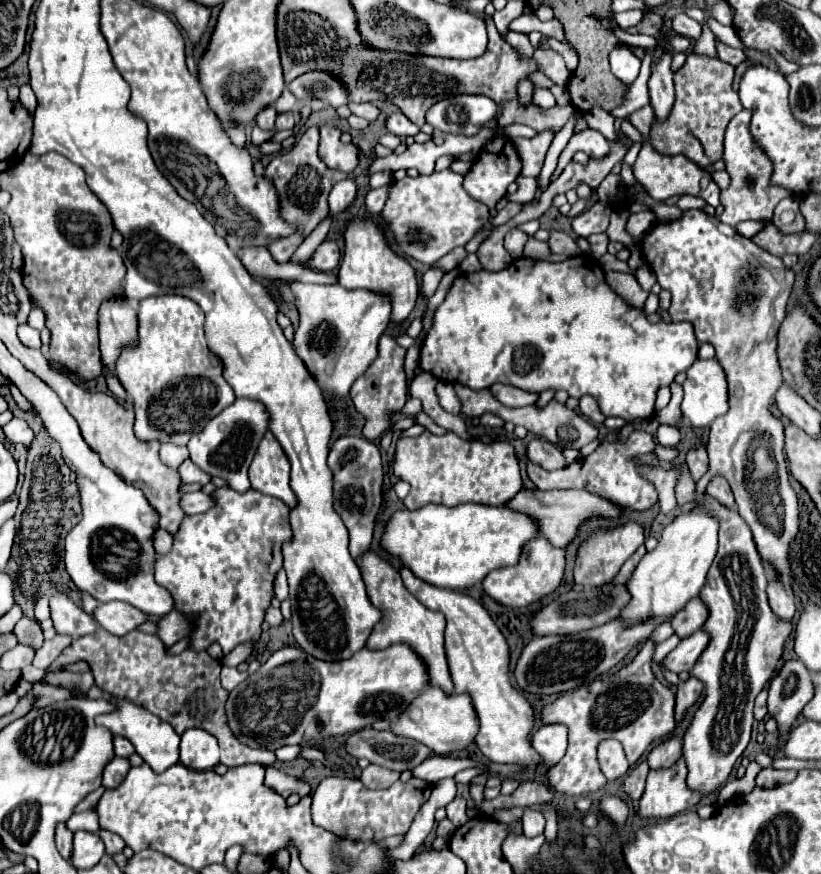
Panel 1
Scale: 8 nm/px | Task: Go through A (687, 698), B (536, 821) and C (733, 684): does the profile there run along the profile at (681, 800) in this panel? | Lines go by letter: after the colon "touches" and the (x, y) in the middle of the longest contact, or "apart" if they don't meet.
A: apart
B: apart
C: touches (686, 778)

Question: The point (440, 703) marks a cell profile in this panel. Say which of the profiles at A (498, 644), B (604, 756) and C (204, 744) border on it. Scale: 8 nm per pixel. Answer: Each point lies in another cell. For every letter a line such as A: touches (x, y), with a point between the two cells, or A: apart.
A: touches (473, 708)
B: apart
C: apart

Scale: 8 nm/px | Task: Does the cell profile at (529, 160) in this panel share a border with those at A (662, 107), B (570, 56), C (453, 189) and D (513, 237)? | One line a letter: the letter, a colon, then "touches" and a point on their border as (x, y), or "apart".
A: apart
B: apart
C: apart
D: apart

